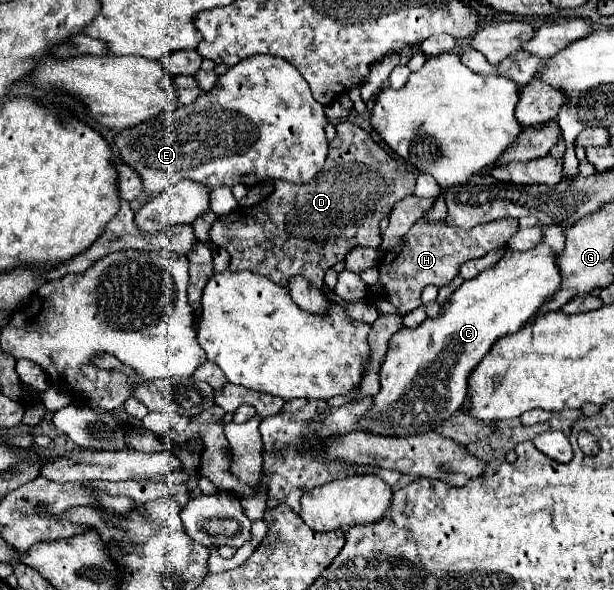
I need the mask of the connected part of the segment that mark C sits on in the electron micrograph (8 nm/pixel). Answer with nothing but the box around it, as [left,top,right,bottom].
[360,225,564,437]

